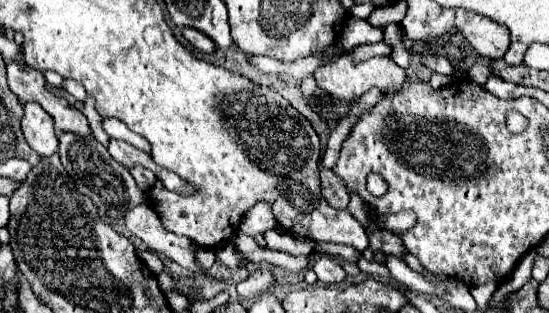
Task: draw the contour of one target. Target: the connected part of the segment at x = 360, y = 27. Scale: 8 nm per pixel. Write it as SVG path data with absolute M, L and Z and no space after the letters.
M349 18L343 34L341 34L341 44L349 52L353 46L359 44L369 44L369 42L381 42L383 40L383 30L373 28L367 20L355 20Z

